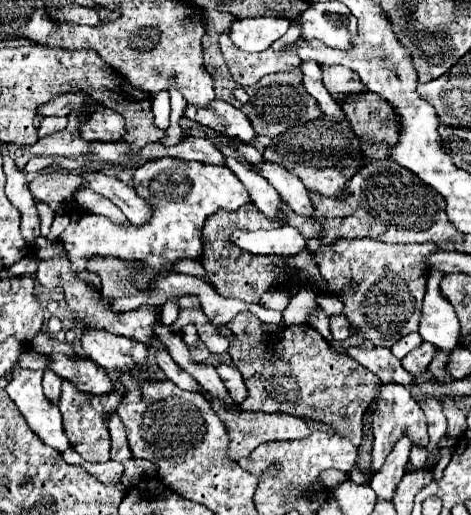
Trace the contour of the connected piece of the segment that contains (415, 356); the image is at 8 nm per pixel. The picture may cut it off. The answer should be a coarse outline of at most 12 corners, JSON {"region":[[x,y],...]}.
{"region":[[423,341],[401,363],[411,375],[421,375],[437,347]]}

